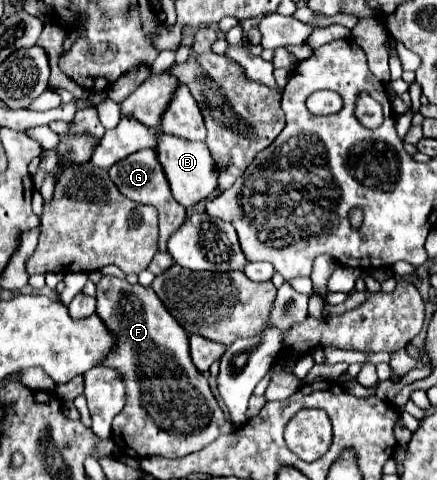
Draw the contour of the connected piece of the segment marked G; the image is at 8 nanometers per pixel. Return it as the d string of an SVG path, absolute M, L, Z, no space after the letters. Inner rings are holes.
M146 148L146 150L138 150L136 154L130 154L128 158L116 162L116 166L112 166L108 170L112 182L116 184L116 188L130 200L136 200L140 204L150 204L158 210L158 218L160 218L160 232L158 232L158 250L164 252L166 250L166 240L168 236L184 222L186 218L186 208L180 206L174 198L172 198L172 192L170 192L170 186L168 186L168 180L156 160L156 152L152 148Z

